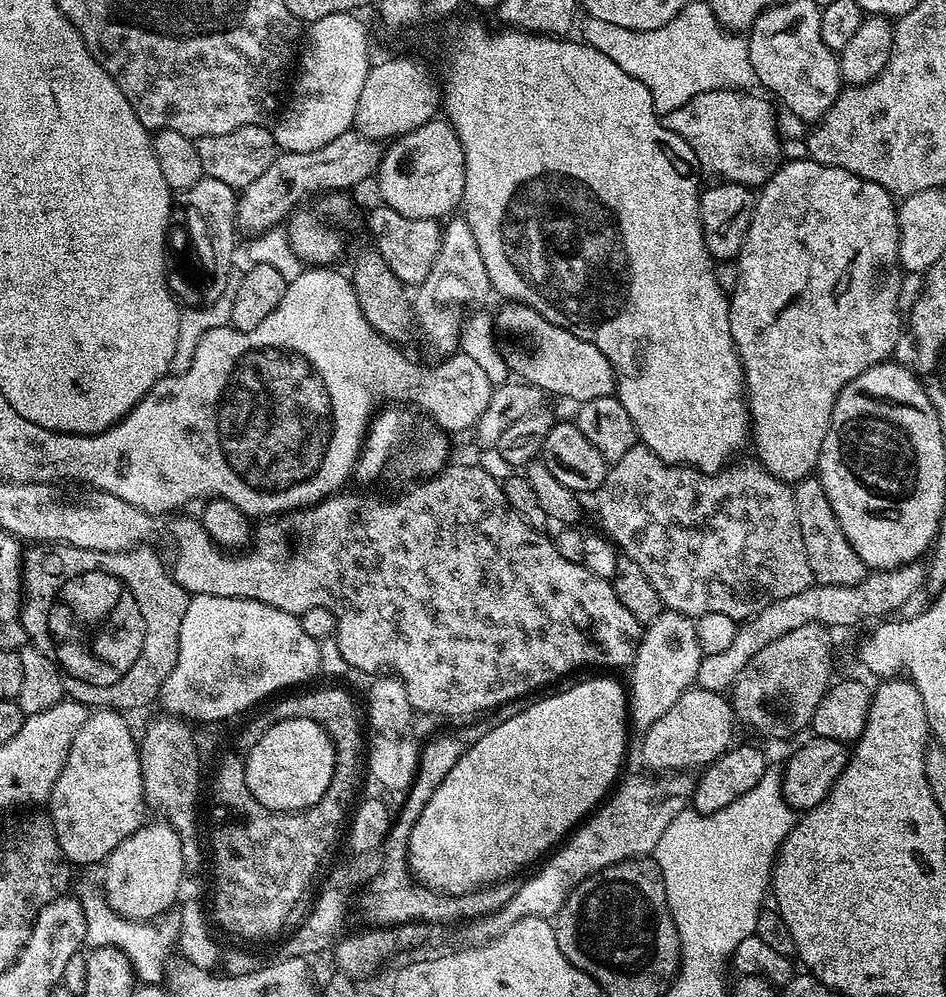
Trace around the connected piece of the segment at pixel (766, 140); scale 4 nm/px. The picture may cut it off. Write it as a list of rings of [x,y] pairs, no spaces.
[[[719,88],[690,98],[690,102],[678,106],[678,110],[663,113],[664,128],[681,136],[692,147],[699,171],[705,177],[708,175],[709,181],[762,186],[780,167],[782,157],[776,116],[771,106],[754,93],[752,90]]]

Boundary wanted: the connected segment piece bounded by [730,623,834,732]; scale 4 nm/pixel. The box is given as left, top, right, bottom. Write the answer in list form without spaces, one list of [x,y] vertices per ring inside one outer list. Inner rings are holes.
[[[808,623],[788,631],[778,642],[772,642],[765,649],[760,650],[743,667],[742,673],[739,674],[730,690],[735,717],[746,723],[751,731],[755,731],[758,727],[758,718],[764,714],[762,704],[758,704],[758,700],[784,694],[784,698],[790,700],[788,704],[792,704],[794,720],[798,716],[799,731],[807,731],[811,727],[818,704],[834,680],[833,675],[816,676],[816,674],[826,672],[826,668],[830,668],[826,656],[828,656],[828,641],[831,639],[833,635],[824,624]],[[812,688],[822,688],[822,690],[812,690]]]

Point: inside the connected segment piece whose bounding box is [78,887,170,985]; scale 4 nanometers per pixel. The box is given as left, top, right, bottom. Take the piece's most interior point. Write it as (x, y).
(146, 948)

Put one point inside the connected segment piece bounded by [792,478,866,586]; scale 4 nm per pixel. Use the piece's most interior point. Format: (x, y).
(832, 560)

